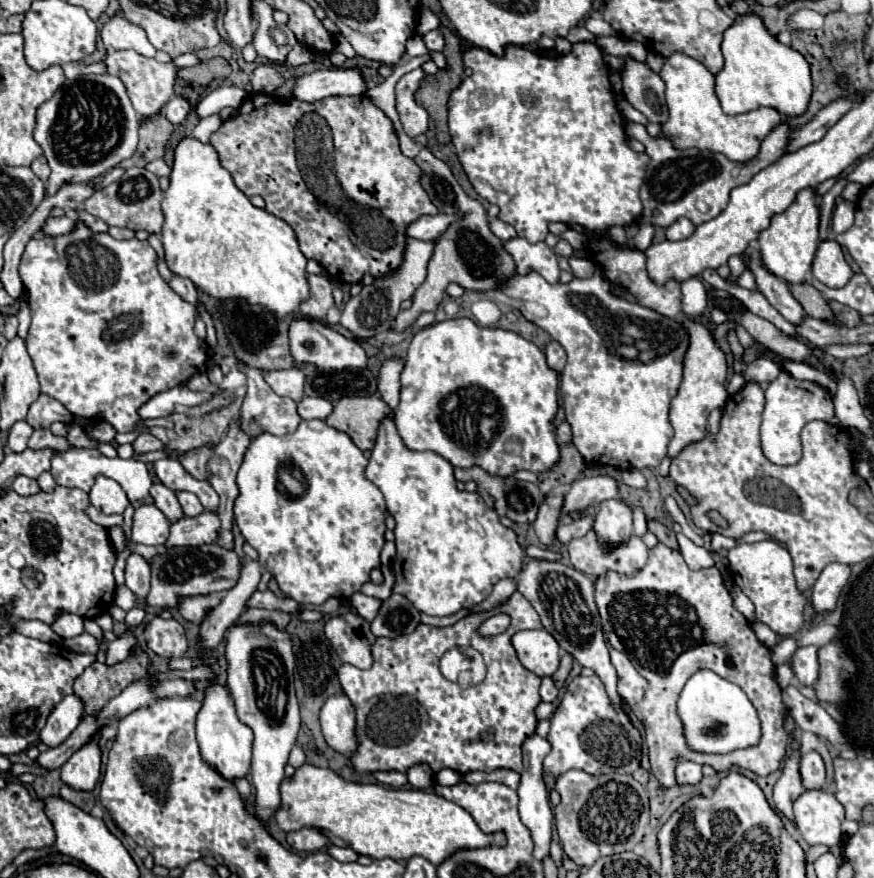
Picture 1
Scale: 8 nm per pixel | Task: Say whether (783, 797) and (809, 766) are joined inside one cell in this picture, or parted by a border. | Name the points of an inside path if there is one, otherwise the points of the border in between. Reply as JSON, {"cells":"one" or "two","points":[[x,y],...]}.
{"cells":"two","points":[[801,753],[799,762],[799,772],[801,775],[801,784],[803,784],[803,788],[805,788],[806,791]]}

